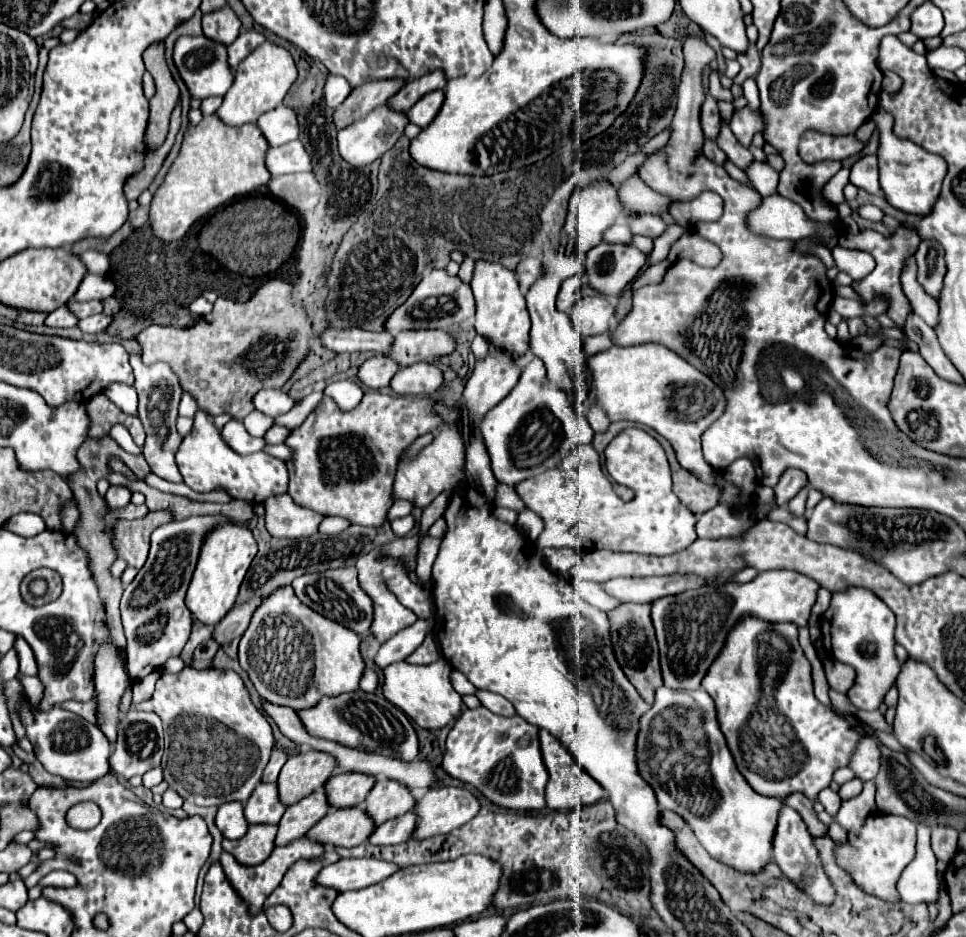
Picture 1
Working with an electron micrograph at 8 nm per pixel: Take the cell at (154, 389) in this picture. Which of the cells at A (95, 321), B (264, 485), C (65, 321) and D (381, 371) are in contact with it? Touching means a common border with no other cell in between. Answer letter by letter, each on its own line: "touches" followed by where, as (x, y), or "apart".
A: apart
B: touches (177, 463)
C: apart
D: apart

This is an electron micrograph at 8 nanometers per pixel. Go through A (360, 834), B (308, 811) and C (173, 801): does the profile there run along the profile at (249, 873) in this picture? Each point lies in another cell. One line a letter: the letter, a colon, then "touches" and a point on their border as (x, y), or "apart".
A: touches (316, 841)
B: touches (290, 841)
C: apart

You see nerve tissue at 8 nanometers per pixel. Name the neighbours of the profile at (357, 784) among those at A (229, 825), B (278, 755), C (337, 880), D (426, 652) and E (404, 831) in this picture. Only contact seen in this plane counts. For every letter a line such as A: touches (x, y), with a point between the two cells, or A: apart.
A: apart
B: apart
C: apart
D: apart
E: apart

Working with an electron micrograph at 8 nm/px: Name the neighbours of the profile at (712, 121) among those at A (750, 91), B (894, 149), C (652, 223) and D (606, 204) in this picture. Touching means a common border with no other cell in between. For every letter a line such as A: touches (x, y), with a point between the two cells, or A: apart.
A: apart
B: apart
C: apart
D: apart

